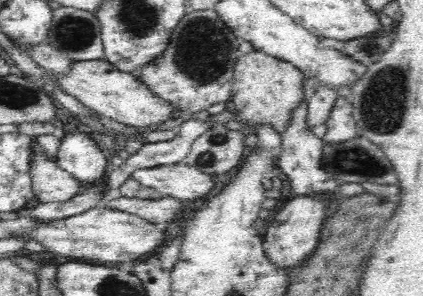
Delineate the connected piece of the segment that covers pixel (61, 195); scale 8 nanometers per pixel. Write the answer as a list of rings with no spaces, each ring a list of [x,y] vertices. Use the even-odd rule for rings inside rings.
[[[37,140],[30,144],[28,170],[33,193],[40,202],[68,201],[80,191],[81,182],[61,169]]]

